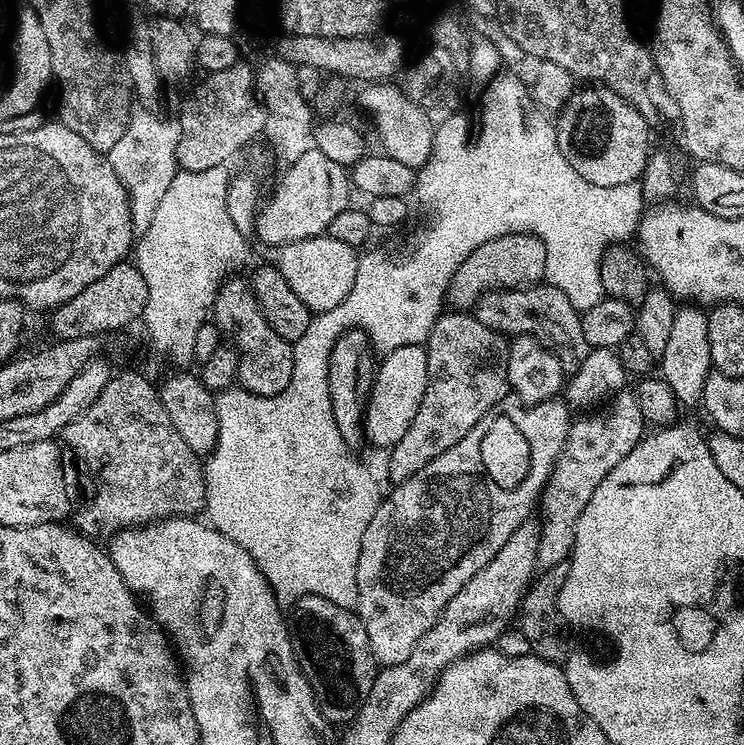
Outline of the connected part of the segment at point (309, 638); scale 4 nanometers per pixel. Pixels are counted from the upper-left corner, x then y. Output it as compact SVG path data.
M304 596L295 601L293 608L296 609L292 616L290 612L290 628L294 633L300 670L310 682L324 719L333 725L347 725L355 720L360 705L370 694L370 686L374 686L378 671L370 638L366 638L366 626L362 626L353 609L338 606L330 602L330 598Z

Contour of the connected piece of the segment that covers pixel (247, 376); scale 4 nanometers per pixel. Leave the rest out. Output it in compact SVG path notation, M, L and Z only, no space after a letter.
M232 274L220 285L216 301L212 307L214 323L225 337L233 340L232 344L240 354L235 379L239 387L259 396L276 396L286 386L290 386L290 378L294 374L294 357L292 344L282 338L270 326L260 308L258 298L252 292L252 285L240 274Z

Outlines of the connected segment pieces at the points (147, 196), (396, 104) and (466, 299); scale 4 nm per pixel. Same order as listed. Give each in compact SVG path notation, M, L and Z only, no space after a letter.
M133 111L125 134L115 143L114 148L106 153L108 165L118 174L128 191L130 218L133 233L142 234L150 230L150 222L161 204L170 182L174 182L178 165L176 151L180 141L179 119L163 116L160 112Z
M369 83L363 90L360 100L372 115L372 124L384 143L383 151L390 158L398 158L398 162L419 170L432 157L434 120L420 109L423 107L417 101L406 98L395 83Z
M515 232L509 236L494 238L478 246L478 250L474 250L474 254L470 254L470 258L466 258L462 266L458 266L448 287L446 300L453 309L468 310L487 292L541 283L544 280L545 270L546 246L542 246L538 237L527 232Z

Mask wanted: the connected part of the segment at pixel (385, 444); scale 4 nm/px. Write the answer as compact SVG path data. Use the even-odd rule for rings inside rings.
M419 344L398 346L379 361L372 377L372 395L368 398L368 413L364 416L364 431L383 450L391 450L402 434L410 430L418 406L422 406L422 394L428 385L428 350Z

